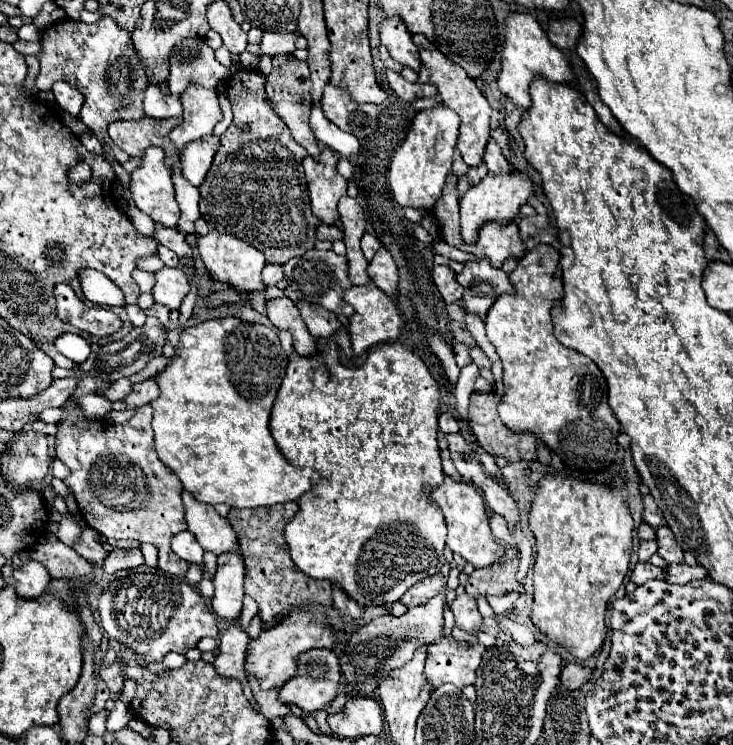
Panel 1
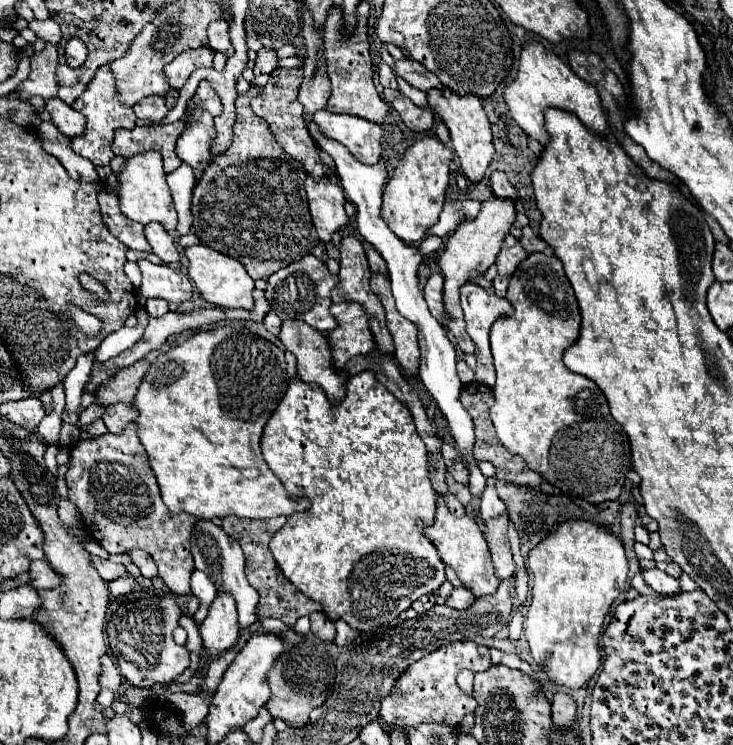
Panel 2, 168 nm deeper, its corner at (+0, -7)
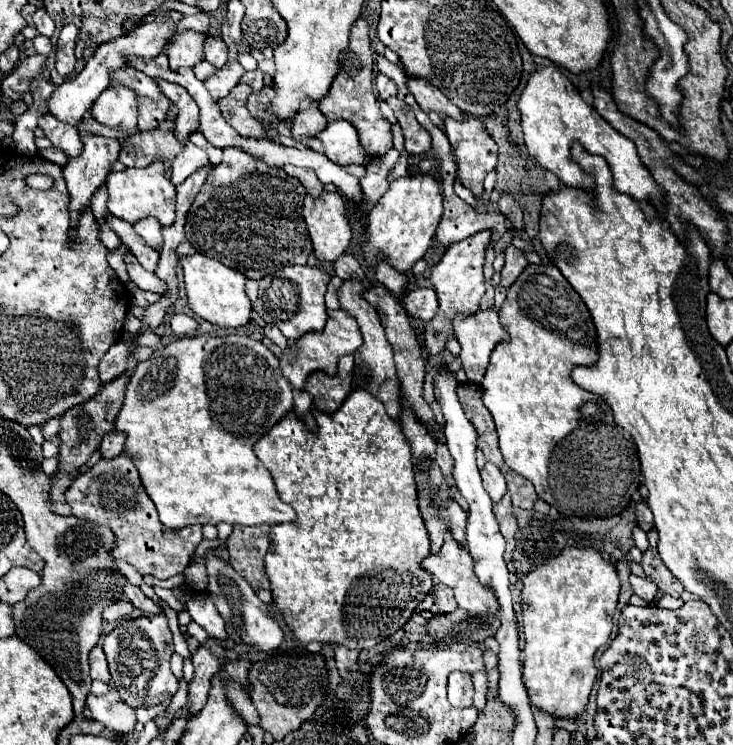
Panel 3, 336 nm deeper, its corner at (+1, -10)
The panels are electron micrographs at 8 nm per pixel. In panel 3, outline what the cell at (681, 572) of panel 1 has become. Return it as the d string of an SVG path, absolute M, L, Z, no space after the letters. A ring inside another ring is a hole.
M629 576L629 582L631 582L631 586L633 586L633 592L639 596L639 598L643 598L647 604L655 598L655 592L657 592L657 586L651 582L651 580L647 580L647 578L639 578L639 576Z

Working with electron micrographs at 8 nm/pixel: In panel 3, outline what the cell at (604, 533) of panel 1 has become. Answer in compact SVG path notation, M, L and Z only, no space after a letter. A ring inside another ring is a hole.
M565 548L557 558L523 578L521 590L521 628L525 648L521 650L523 684L531 704L553 718L577 718L589 700L589 692L597 678L595 652L607 644L613 630L613 612L619 598L619 578L611 562L591 548Z

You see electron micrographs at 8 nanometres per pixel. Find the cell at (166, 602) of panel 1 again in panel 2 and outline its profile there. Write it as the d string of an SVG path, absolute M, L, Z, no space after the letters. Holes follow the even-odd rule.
M172 595L168 599L160 597L156 605L128 601L114 611L106 627L108 647L116 659L116 665L120 667L122 677L132 687L148 689L156 683L168 683L170 679L184 673L184 669L190 665L190 653L186 645L178 645L172 637L172 631L178 627L182 615L184 611L174 603Z

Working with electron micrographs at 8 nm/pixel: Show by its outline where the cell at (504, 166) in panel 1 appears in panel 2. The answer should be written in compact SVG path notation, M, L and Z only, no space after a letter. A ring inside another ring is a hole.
M492 171L492 175L490 175L490 187L492 187L492 191L494 191L496 197L516 199L516 189L510 185L506 173L502 173L502 171Z

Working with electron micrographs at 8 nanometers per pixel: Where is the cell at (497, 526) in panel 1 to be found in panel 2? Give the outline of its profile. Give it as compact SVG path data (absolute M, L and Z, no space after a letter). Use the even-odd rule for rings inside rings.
M488 479L488 485L482 493L482 501L480 501L480 519L496 519L498 515L506 513L506 505L502 503L502 499L498 497L496 489L494 489L494 479Z

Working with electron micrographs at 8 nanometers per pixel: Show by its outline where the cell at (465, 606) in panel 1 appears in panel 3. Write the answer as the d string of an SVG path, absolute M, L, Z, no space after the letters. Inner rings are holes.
M436 583L434 586L435 591L435 606L439 608L441 614L449 614L457 610L457 602L453 598L453 592L442 583Z

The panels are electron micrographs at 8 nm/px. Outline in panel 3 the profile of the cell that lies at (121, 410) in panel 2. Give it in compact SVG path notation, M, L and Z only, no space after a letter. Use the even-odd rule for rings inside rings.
M113 430L111 434L107 434L99 446L99 452L101 452L101 458L117 458L117 454L123 452L123 446L125 446L125 434Z

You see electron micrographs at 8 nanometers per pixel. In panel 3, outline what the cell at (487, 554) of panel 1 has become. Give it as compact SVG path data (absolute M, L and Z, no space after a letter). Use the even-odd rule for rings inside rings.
M445 534L445 542L443 542L439 554L429 554L427 558L423 558L421 566L423 566L425 570L429 570L435 580L443 582L445 586L449 586L449 588L455 592L457 606L459 606L461 610L465 610L469 616L481 618L481 620L487 620L487 622L495 618L495 612L497 612L497 608L499 608L495 594L493 594L489 588L485 588L485 586L479 584L479 580L477 580L477 576L475 576L475 572L473 572L473 558L471 558L471 554L469 554L463 546L459 546L459 544L453 540L451 534Z

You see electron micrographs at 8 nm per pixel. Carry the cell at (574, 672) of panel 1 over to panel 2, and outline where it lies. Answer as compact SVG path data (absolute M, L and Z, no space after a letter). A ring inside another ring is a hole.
M556 691L552 695L552 721L556 727L572 725L576 717L576 701L566 691Z

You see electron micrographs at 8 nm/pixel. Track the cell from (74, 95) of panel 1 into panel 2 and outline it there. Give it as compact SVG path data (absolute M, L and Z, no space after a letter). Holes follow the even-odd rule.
M52 97L46 101L46 111L52 115L54 125L66 135L66 137L78 137L84 133L86 119L80 111L74 111L70 105L60 101L58 97Z

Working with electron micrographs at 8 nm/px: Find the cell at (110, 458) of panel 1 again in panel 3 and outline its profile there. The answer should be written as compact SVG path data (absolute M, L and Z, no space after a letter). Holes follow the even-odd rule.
M127 454L113 460L99 460L91 470L79 474L65 494L73 516L109 526L117 538L117 548L113 548L113 558L125 560L141 576L155 576L167 580L181 574L195 552L197 544L203 540L201 526L189 526L185 530L163 528L155 504L145 494L141 478Z

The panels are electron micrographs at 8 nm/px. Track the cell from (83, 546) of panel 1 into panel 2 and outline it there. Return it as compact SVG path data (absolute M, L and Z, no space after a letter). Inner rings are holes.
M92 555L92 565L94 565L94 569L100 573L100 577L102 577L104 581L112 581L112 579L122 577L122 575L128 573L128 571L124 569L124 565L116 565L116 563L112 563L112 561L108 561L108 559L100 559L100 557L96 557L96 555Z

